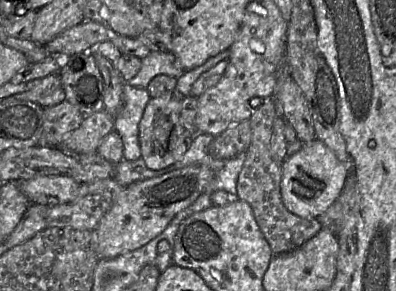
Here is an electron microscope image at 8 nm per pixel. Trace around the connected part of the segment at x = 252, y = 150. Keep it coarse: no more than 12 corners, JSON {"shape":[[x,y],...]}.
{"shape":[[272,96],[250,117],[237,181],[274,255],[322,228],[285,207],[282,164],[271,154]]}

